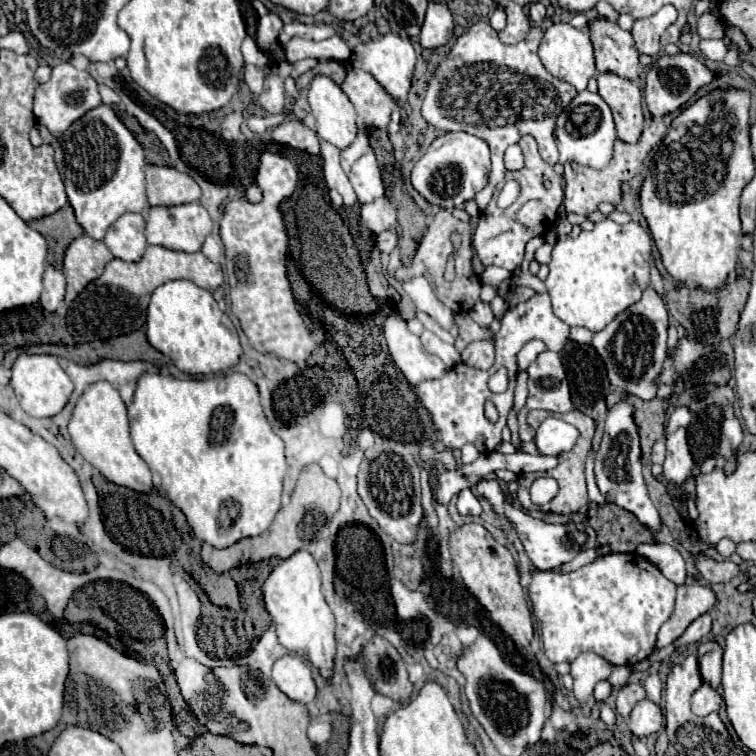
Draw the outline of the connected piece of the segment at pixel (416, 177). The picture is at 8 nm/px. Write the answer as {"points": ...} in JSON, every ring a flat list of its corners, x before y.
{"points":[[456,131,444,133,432,141,432,145,426,149,426,153,412,169,412,185,428,203,452,209,470,201,488,183,488,173,490,173,488,143,476,135]]}

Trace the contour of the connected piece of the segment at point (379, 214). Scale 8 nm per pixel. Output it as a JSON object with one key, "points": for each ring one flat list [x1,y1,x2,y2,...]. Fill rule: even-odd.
{"points":[[386,197,376,199,374,203,362,205,360,215,372,233,382,233,396,223,396,209]]}

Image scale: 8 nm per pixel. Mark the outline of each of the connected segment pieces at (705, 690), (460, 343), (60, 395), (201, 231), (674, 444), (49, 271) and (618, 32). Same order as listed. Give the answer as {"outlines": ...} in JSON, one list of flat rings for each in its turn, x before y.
{"outlines":[[[702,683,692,695,692,711,698,717,706,717,712,711,718,711,720,705,722,705,722,695,716,689,712,689,708,683]],[[466,313,456,315,456,325,458,325,458,337,456,337,458,351,464,349,464,343,493,339,490,327,482,327,482,325,474,323]],[[26,353,18,355,12,365,10,385,14,387,20,407,32,417,52,417,52,415,60,413,62,407,66,405,70,393,74,391,70,377,58,365,58,359,54,355,26,355]],[[184,203,176,207,148,207,146,213,146,241,152,245,162,245,174,251,194,253,200,251,206,235,212,231,212,219,208,211,196,203]],[[680,427,674,433,666,433,666,461,664,461,664,477,670,483,682,483,686,477,690,477,694,459,690,455,688,439,686,439,686,429]],[[46,265,44,271,44,291,40,297,40,303,46,311,56,311,64,301,64,273,54,269,52,265]],[[604,17,590,19,588,31,594,45,596,69,600,73,610,71,630,81,636,81,640,63,632,33,620,29,618,23]]]}

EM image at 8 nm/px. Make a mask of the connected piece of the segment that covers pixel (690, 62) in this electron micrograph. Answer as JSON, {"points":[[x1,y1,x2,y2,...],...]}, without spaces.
{"points":[[678,53,678,55,662,55,658,57,648,75,646,75,646,89,644,89,644,99,648,105,648,111,654,117,662,117,666,113,676,111,678,107,682,107,684,103,690,101,690,97,698,91,698,87,710,83,714,79,714,73,710,69,706,69,696,55,690,53]]}

